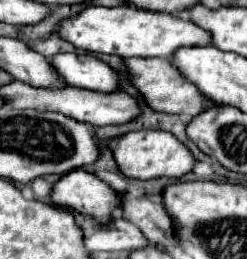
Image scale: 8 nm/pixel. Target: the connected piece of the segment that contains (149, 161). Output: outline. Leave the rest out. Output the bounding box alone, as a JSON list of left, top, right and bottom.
[108,130,194,180]

